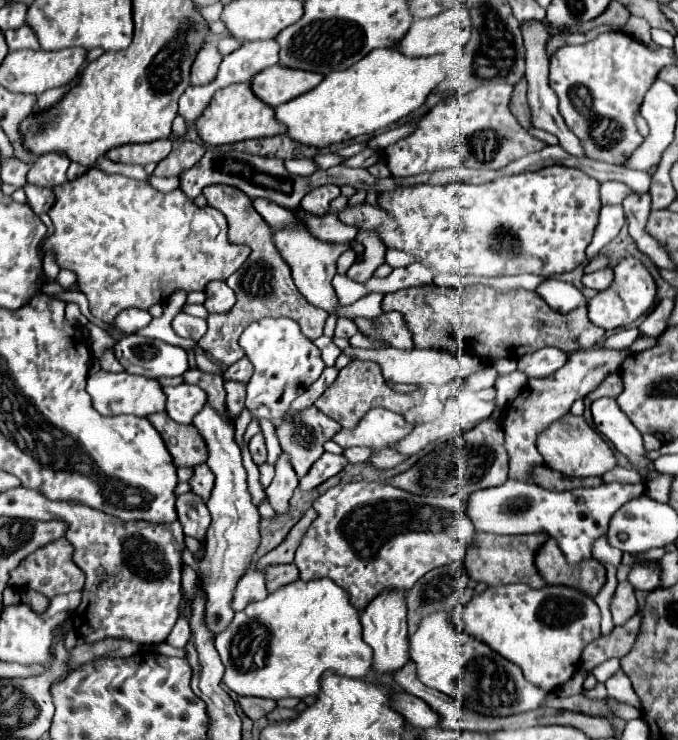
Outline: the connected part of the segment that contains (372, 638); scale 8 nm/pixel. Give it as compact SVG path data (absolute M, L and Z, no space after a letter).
M380 594L366 606L360 616L364 628L364 642L374 652L374 666L372 670L380 676L394 674L410 662L410 646L408 646L408 626L406 626L406 604L404 594Z

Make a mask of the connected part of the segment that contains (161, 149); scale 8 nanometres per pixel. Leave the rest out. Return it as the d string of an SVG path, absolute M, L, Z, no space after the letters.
M170 138L154 140L154 142L146 142L146 144L122 144L122 146L116 146L114 150L108 150L106 158L114 160L114 162L144 166L148 162L164 160L170 154L172 146L174 146L174 142Z

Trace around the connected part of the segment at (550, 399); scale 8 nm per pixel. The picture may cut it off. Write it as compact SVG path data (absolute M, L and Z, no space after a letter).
M608 348L578 350L578 354L570 354L566 364L554 374L550 374L550 378L528 380L526 390L504 410L504 434L506 434L506 450L510 456L510 478L530 480L528 472L536 464L544 464L542 456L536 450L536 436L546 426L550 426L550 422L568 414L574 400L584 398L588 392L598 388L598 384L608 374L618 372L626 356L630 356L630 350L608 350Z

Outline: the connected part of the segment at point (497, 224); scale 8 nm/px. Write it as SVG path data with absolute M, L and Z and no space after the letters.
M546 166L538 172L522 172L502 176L492 182L474 186L464 182L416 188L396 188L384 192L378 200L380 208L362 204L344 208L338 218L344 224L356 224L358 228L378 230L382 242L388 248L404 250L422 258L422 262L434 272L446 274L476 274L476 276L512 276L512 274L536 274L550 278L554 274L572 272L586 260L584 250L592 242L600 214L600 182L578 168Z

